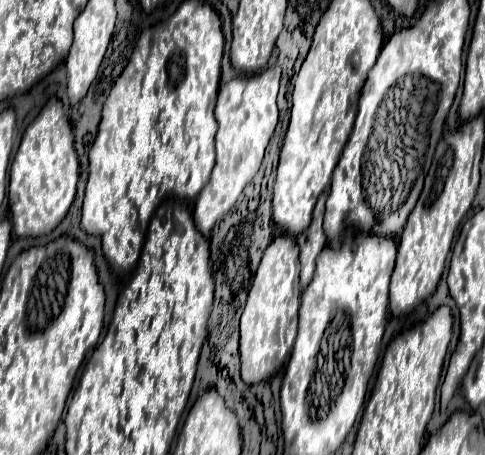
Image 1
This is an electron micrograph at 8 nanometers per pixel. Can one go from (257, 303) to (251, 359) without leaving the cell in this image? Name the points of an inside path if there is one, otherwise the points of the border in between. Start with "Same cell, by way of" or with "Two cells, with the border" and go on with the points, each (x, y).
Same cell, by way of (259, 336)

